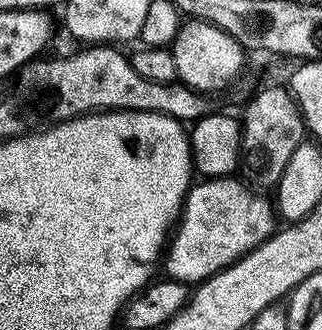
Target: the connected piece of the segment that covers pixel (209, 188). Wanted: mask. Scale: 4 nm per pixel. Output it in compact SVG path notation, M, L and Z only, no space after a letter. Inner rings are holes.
M205 177L194 182L185 194L185 206L163 255L164 274L181 283L196 285L267 242L275 230L275 207L256 193L261 194L248 182L240 183L237 177Z

